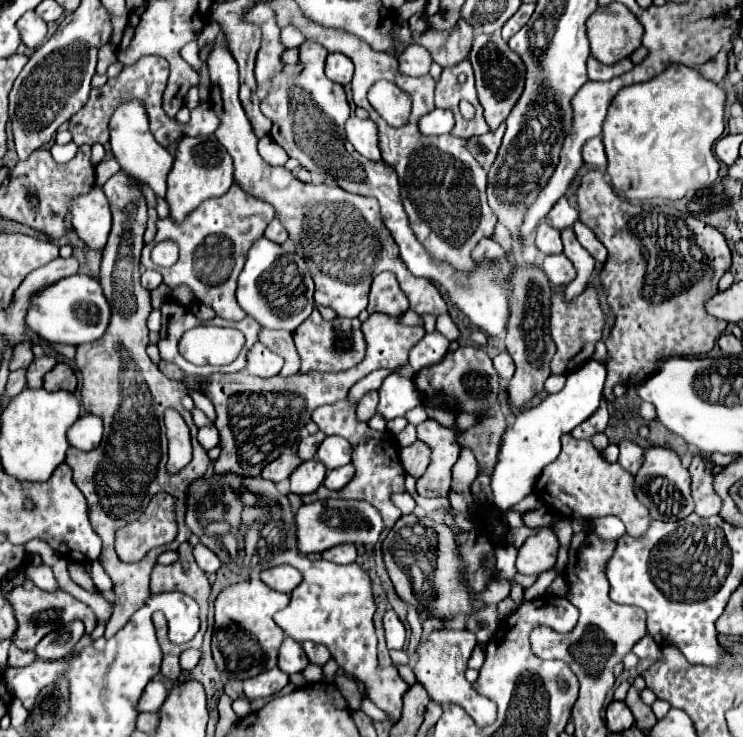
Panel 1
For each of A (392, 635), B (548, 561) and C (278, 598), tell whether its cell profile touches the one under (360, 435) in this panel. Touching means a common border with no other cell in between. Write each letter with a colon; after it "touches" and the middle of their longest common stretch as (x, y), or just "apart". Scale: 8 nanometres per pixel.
A: apart
B: apart
C: apart

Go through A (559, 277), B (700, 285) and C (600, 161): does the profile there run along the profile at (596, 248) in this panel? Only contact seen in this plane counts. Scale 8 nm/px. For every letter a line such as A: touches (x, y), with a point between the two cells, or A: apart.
A: apart
B: touches (596, 237)
C: apart

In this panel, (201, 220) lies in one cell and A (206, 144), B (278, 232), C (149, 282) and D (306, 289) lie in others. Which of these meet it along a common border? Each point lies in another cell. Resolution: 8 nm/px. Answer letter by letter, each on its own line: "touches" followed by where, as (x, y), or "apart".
A: touches (200, 204)
B: touches (268, 224)
C: touches (157, 270)
D: touches (240, 272)

